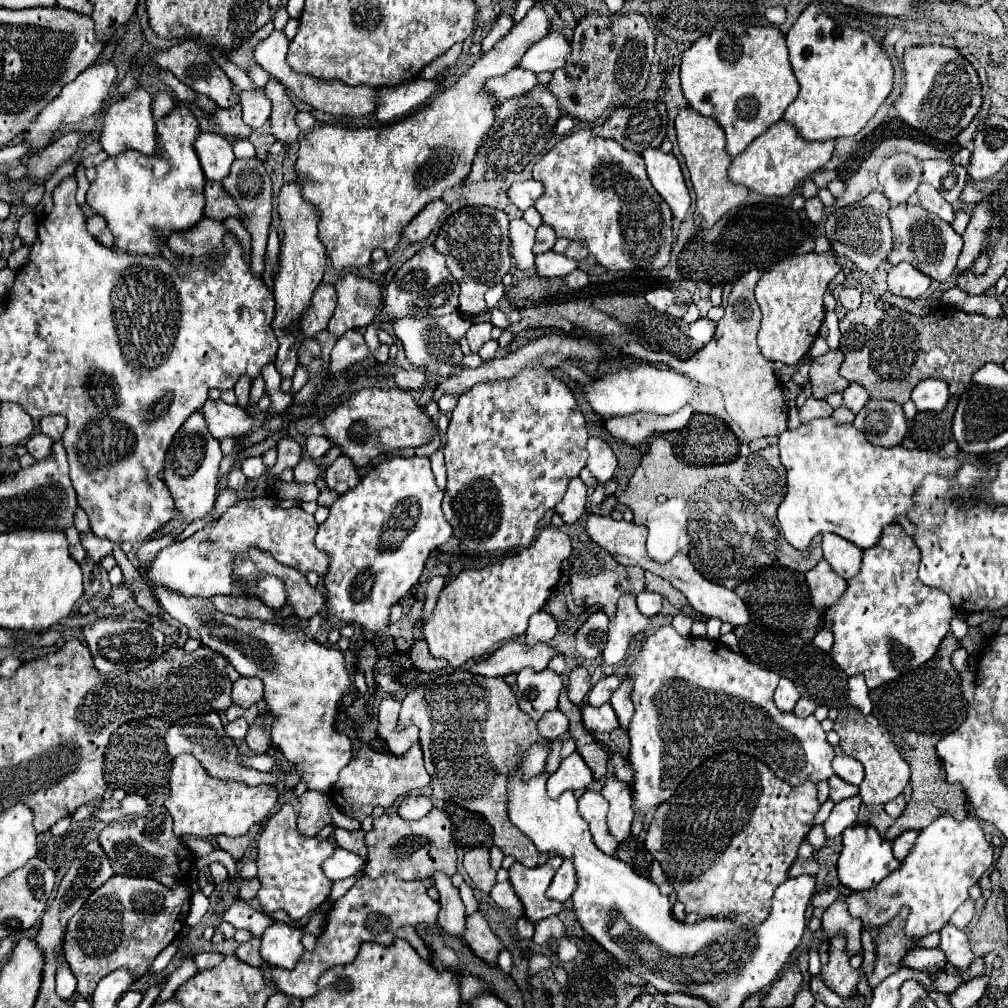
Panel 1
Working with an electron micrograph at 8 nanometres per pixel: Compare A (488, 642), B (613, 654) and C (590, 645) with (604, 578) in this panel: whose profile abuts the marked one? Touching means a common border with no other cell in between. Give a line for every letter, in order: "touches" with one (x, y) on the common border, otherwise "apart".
A: touches (571, 548)
B: touches (619, 599)
C: touches (605, 613)

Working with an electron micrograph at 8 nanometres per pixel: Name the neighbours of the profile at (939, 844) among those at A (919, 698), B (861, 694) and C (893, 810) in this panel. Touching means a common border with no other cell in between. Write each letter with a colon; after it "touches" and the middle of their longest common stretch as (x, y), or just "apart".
A: touches (940, 816)
B: apart
C: apart

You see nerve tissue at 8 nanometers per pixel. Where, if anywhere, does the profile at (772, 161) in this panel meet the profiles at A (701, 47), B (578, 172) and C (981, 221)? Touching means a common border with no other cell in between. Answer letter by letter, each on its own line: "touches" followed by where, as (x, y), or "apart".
A: touches (757, 137)
B: apart
C: apart

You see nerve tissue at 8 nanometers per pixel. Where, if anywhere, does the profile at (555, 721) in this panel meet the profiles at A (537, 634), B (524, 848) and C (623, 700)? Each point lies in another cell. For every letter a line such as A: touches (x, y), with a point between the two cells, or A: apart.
A: apart
B: touches (538, 732)
C: apart

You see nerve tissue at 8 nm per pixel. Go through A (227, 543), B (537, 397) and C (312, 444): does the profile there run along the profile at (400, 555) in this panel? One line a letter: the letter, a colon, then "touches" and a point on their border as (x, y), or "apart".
A: touches (321, 550)
B: touches (444, 514)
C: apart

